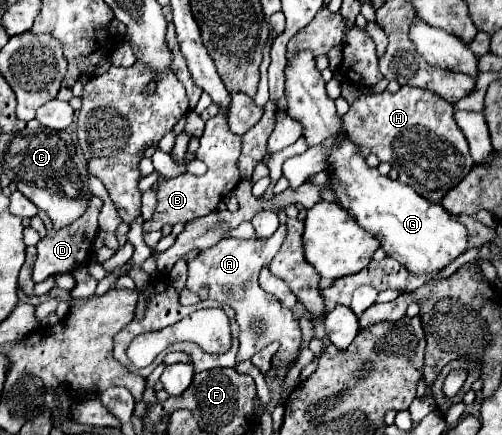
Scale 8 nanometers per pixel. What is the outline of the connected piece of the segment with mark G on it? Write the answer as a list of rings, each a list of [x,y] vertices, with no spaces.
[[[347,136],[345,142],[331,152],[329,172],[333,182],[331,190],[337,192],[337,202],[355,216],[359,226],[377,236],[387,256],[399,260],[411,274],[431,278],[467,252],[467,228],[459,224],[451,212],[441,204],[427,202],[427,198],[421,198],[411,186],[381,176],[377,168],[369,168],[359,154],[359,148]]]

